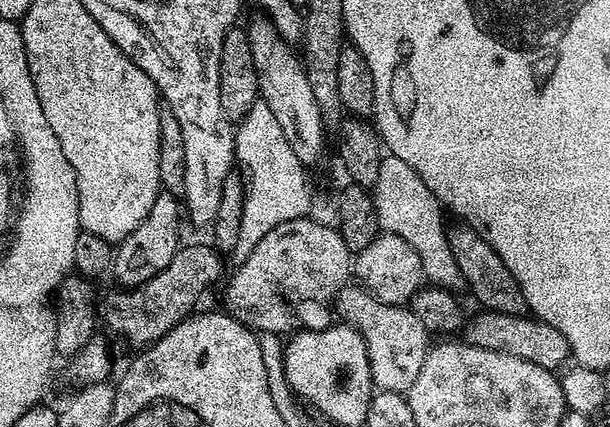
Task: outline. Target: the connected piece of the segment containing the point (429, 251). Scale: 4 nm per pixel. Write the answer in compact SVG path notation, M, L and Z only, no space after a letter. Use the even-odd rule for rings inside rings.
M386 153L379 164L379 180L375 180L371 195L380 229L407 240L407 244L415 248L424 281L442 288L460 287L459 264L455 264L455 256L451 256L451 244L447 244L445 235L446 215L441 201L434 196L431 188L427 188L427 184L423 184L419 172L415 172L415 168L410 168L404 160L399 160L399 156Z

